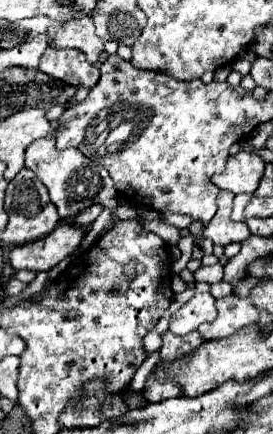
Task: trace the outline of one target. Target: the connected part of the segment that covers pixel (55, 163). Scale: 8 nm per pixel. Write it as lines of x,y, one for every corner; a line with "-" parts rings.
39,138
31,142
25,150
25,168
33,170
37,178
47,186
51,202
57,206
57,212
63,220
69,220
77,216
81,210
101,204
105,208
115,208
119,206
117,202
117,190
113,186
113,180
109,178
107,170
101,168
101,164
89,160
83,152
77,148
67,148
67,150
57,150
55,148
55,138

